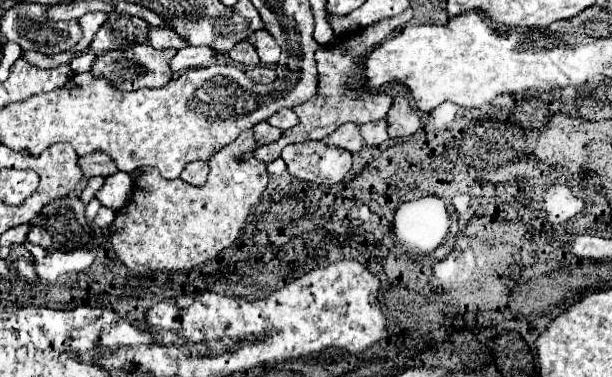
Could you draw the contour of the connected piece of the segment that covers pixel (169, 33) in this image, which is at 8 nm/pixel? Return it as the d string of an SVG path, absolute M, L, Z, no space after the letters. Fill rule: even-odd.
M151 28L147 42L149 42L153 48L157 46L159 50L165 50L165 48L183 48L183 46L185 46L185 40L179 38L173 28Z

